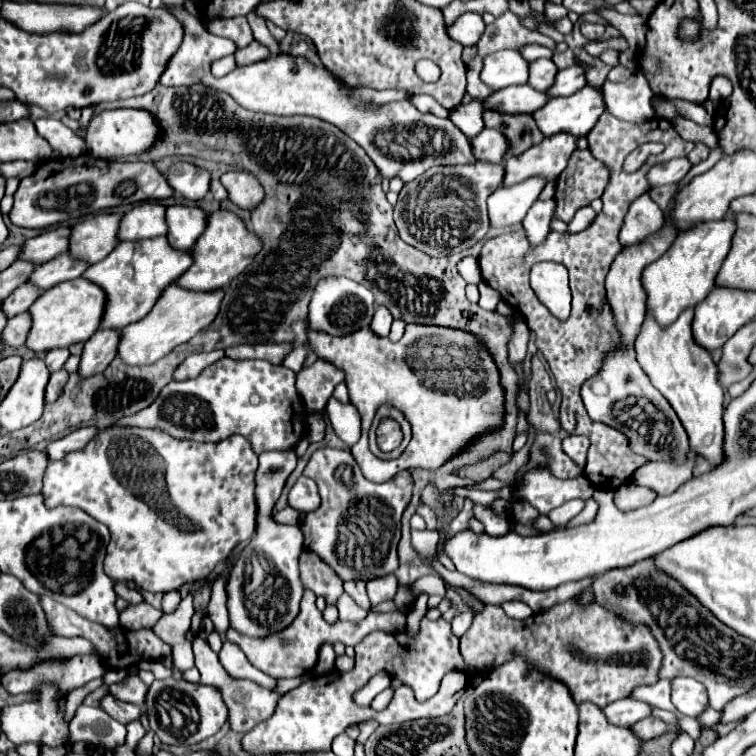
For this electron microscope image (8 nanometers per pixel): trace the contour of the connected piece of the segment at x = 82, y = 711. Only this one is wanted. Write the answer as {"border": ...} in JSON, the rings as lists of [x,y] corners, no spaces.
{"border":[[[102,685],[102,688],[90,692],[80,708],[76,710],[74,720],[68,726],[68,740],[66,748],[72,746],[76,740],[88,740],[94,746],[101,746],[114,750],[125,742],[127,730],[122,723],[106,716],[98,708],[98,700],[108,694],[108,686]]]}

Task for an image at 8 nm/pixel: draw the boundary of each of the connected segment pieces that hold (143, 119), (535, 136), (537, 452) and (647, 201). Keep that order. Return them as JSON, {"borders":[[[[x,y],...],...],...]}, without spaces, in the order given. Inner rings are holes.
{"borders":[[[[118,108],[118,110],[102,110],[98,116],[90,120],[88,126],[88,154],[104,160],[118,160],[128,156],[140,156],[148,152],[162,136],[160,120],[142,108]]],[[[484,110],[484,126],[500,130],[510,148],[504,154],[504,164],[508,158],[522,154],[524,150],[536,146],[542,142],[542,134],[532,118],[532,114],[500,114],[500,112],[490,112]]],[[[538,434],[530,454],[530,466],[548,466],[558,478],[578,478],[582,468],[562,450],[560,438],[552,434]]],[[[642,194],[630,204],[618,240],[622,246],[641,242],[650,234],[660,230],[663,224],[662,210],[654,204],[654,200],[648,194]]]]}

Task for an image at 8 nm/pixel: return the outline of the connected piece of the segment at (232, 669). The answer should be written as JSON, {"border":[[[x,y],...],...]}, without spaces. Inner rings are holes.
{"border":[[[224,640],[224,646],[222,646],[218,658],[220,658],[222,666],[226,668],[226,672],[234,678],[250,678],[268,689],[276,686],[277,680],[252,666],[248,662],[248,658],[244,656],[244,652],[240,650],[240,646],[230,640]]]}

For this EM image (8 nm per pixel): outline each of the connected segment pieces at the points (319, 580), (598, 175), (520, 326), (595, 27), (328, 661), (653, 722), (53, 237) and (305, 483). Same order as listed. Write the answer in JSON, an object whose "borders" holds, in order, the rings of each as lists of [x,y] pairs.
{"borders":[[[[304,550],[300,556],[300,578],[304,588],[310,588],[316,596],[324,596],[326,602],[336,602],[344,592],[340,576],[334,574],[318,554]]],[[[576,150],[568,162],[568,168],[556,182],[556,212],[554,218],[570,222],[576,210],[588,206],[600,198],[608,182],[608,170],[602,162],[592,158],[590,150]]],[[[524,320],[522,322],[514,322],[514,326],[516,326],[516,334],[514,334],[512,342],[510,342],[510,362],[514,366],[518,366],[518,364],[524,362],[524,358],[528,354],[526,352],[526,344],[528,344],[530,330],[528,330],[528,326],[526,326]]],[[[584,22],[584,24],[580,26],[580,30],[582,30],[582,34],[584,34],[586,38],[590,38],[590,40],[600,40],[602,34],[604,34],[604,24],[590,24],[590,22]]],[[[322,646],[318,664],[316,664],[316,668],[312,670],[312,674],[314,674],[314,676],[322,676],[322,674],[332,672],[332,670],[334,670],[334,660],[336,660],[336,654],[334,654],[332,646]]],[[[648,716],[648,718],[642,718],[640,722],[636,722],[632,726],[632,732],[636,734],[636,738],[640,738],[640,742],[646,742],[646,740],[652,740],[652,738],[664,734],[666,724],[662,720],[658,720],[658,718]]],[[[66,226],[44,230],[42,234],[26,240],[22,244],[18,258],[34,262],[34,264],[48,262],[68,250],[68,236],[70,236],[70,230]]],[[[300,476],[288,494],[288,504],[302,512],[312,512],[320,506],[320,494],[314,480]]]]}

